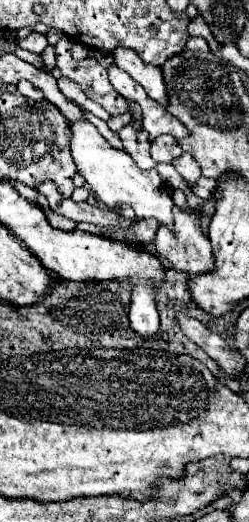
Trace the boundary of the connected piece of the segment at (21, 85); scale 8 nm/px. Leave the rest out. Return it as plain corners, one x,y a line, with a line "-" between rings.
20,80
20,82
16,84
16,88
18,88
18,92
22,92
24,96
28,96
28,98
32,98
32,100
44,100
44,94
42,94
34,84
30,84
28,80

